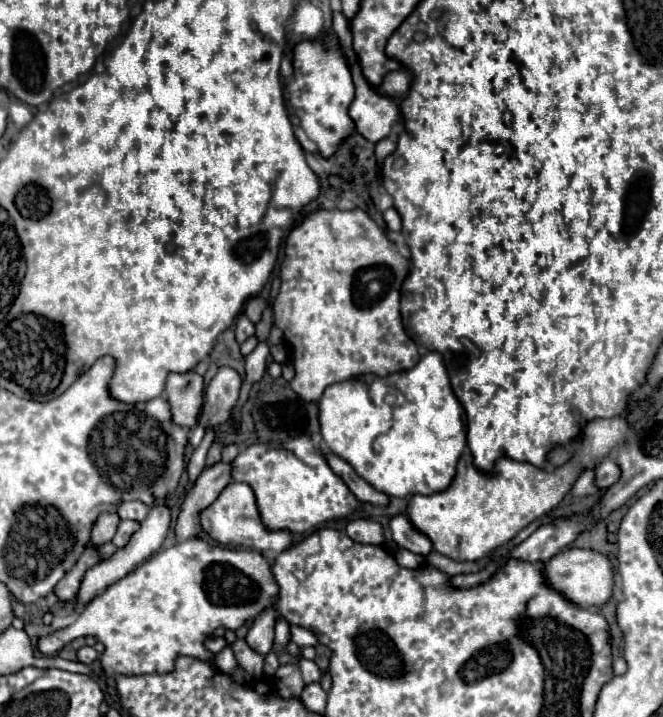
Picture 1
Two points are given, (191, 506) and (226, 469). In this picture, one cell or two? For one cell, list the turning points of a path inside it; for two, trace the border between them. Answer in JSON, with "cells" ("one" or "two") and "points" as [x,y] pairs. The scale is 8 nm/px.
{"cells":"one","points":[[205,483],[216,473]]}

